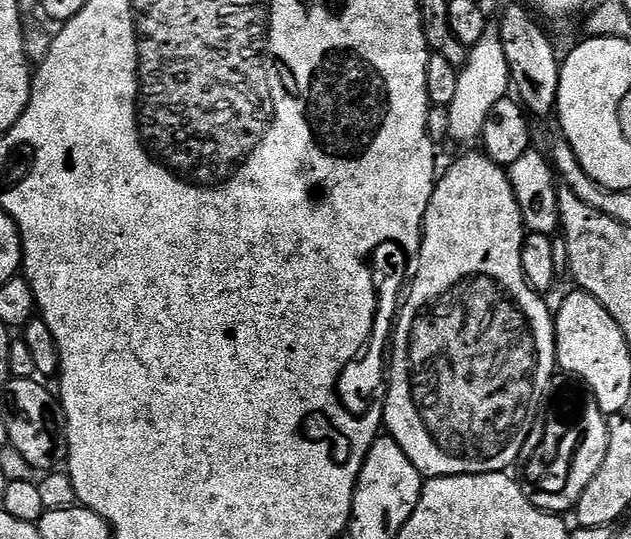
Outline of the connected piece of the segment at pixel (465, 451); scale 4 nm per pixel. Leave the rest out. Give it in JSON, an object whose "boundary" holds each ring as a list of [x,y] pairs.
{"boundary":[[[483,152],[477,154],[465,154],[458,162],[453,162],[449,166],[449,171],[442,173],[438,177],[437,185],[433,188],[433,195],[431,196],[431,204],[427,204],[427,212],[425,213],[425,225],[421,236],[421,251],[419,256],[415,259],[415,266],[417,266],[417,275],[413,278],[413,283],[409,286],[409,299],[405,302],[405,307],[401,310],[401,315],[396,315],[395,329],[391,339],[391,361],[387,366],[387,393],[385,394],[385,416],[383,419],[384,429],[387,431],[388,437],[397,442],[399,448],[403,450],[407,457],[410,458],[411,464],[418,469],[422,476],[429,478],[450,478],[456,474],[500,474],[508,471],[509,465],[516,463],[520,459],[526,440],[531,436],[533,426],[537,422],[537,415],[540,414],[542,406],[547,401],[547,395],[550,393],[549,385],[553,382],[553,373],[558,373],[559,367],[557,365],[557,337],[553,331],[553,323],[555,321],[554,311],[549,310],[549,306],[545,303],[546,299],[542,295],[536,294],[531,287],[529,281],[525,278],[523,272],[523,260],[521,259],[521,249],[525,243],[525,236],[527,229],[524,222],[524,216],[521,214],[520,205],[516,200],[516,194],[512,190],[512,184],[509,182],[509,176],[506,167],[500,166],[492,162]]]}

